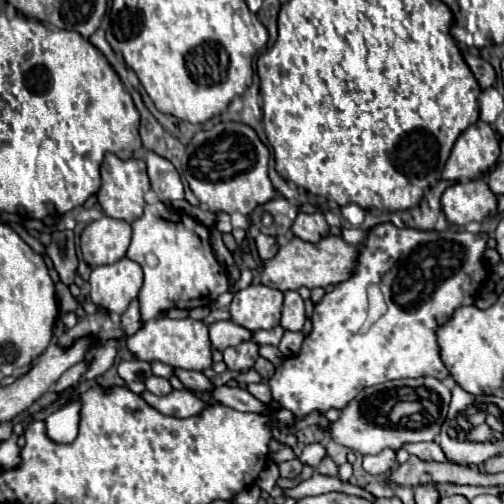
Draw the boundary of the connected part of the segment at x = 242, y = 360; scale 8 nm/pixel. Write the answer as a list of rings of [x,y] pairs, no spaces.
[[[242,341],[236,347],[226,347],[222,353],[224,353],[224,361],[226,361],[228,369],[248,371],[254,365],[254,361],[258,359],[258,345],[252,341]]]

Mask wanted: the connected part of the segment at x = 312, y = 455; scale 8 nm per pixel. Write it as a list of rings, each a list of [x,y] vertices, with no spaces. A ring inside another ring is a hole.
[[[310,443],[310,445],[304,447],[304,451],[302,451],[302,455],[300,455],[300,461],[306,463],[306,465],[316,467],[324,457],[326,457],[324,445],[322,445],[322,443]]]

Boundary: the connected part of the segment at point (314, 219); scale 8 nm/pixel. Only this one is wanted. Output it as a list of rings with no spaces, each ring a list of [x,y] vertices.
[[[298,213],[294,223],[292,223],[292,233],[296,237],[300,237],[302,241],[308,243],[318,243],[322,237],[328,235],[328,223],[324,219],[324,215],[318,213]]]

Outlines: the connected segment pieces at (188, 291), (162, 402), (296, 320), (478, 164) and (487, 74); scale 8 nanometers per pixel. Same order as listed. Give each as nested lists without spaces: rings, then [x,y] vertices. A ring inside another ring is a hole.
[[[164,203],[146,205],[142,217],[132,223],[132,243],[126,257],[142,265],[144,280],[138,293],[142,321],[174,307],[194,309],[210,305],[228,289],[228,277],[220,273],[220,263],[210,245],[210,231],[188,213],[168,209]]]
[[[172,391],[170,395],[154,395],[154,393],[142,393],[144,401],[148,405],[152,405],[154,409],[158,409],[162,415],[172,415],[172,417],[192,417],[192,415],[200,415],[208,405],[206,401],[202,401],[198,395],[194,395],[192,391]]]
[[[286,291],[284,293],[284,309],[282,309],[282,321],[280,325],[288,331],[302,331],[306,313],[304,313],[304,301],[298,295],[298,291]]]
[[[476,121],[456,139],[446,167],[442,171],[442,177],[448,181],[476,179],[482,173],[490,171],[498,155],[498,135],[488,123]]]
[[[464,53],[464,59],[466,59],[468,67],[472,69],[472,73],[474,73],[476,81],[480,83],[482,89],[488,89],[488,87],[494,85],[494,81],[496,81],[496,71],[494,71],[494,67],[492,67],[488,61],[484,61],[482,57],[474,57],[474,55],[470,55],[470,53]]]

